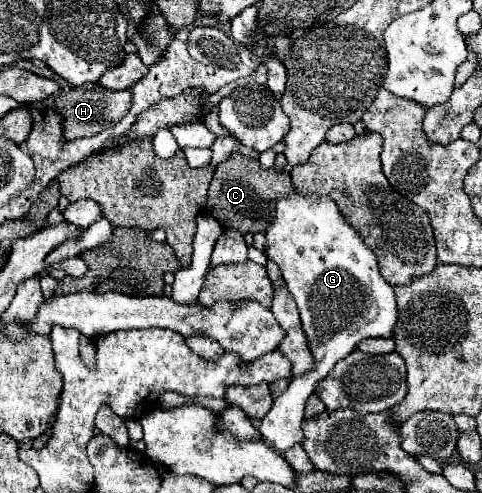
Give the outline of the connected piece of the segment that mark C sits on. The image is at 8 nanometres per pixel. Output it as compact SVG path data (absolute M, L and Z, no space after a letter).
M233 153L227 161L215 167L209 195L207 195L207 209L213 219L221 223L223 229L237 229L245 233L263 233L269 223L273 221L275 203L279 197L293 191L293 183L289 173L277 169L263 169L259 159L243 157L241 153Z

